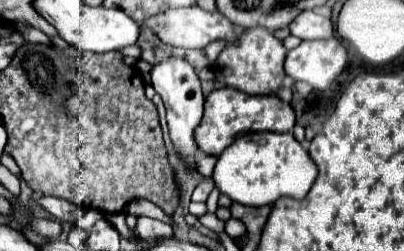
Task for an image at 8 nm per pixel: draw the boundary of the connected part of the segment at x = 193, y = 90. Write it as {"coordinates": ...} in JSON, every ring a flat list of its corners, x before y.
{"coordinates":[[167,57,167,59,153,65,151,85,163,97,171,139,173,139,177,151,187,161,193,161,197,155,197,143,193,139,193,133,203,117,203,93,201,93,201,81,199,81,197,73,193,71,191,63,187,63,183,57]]}

